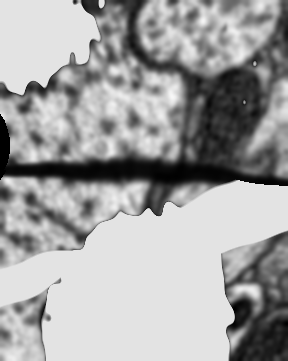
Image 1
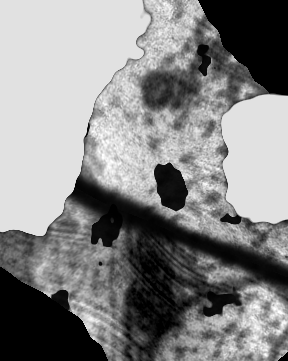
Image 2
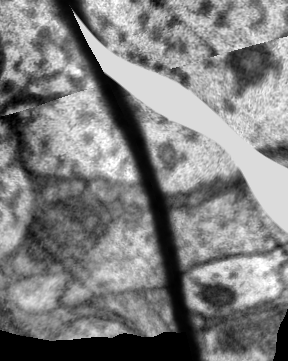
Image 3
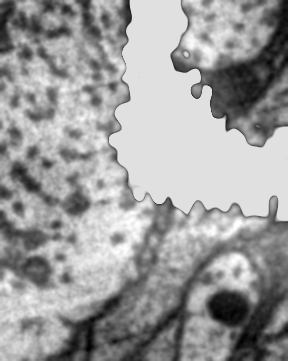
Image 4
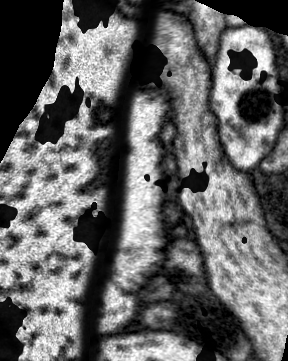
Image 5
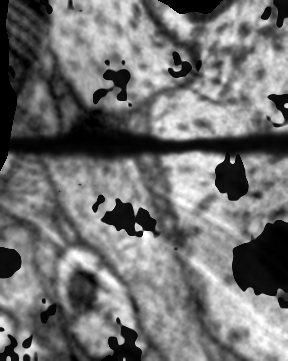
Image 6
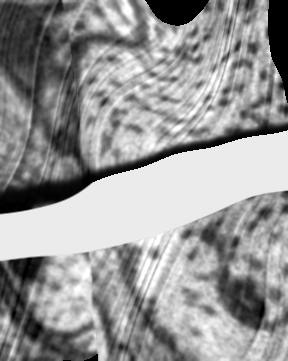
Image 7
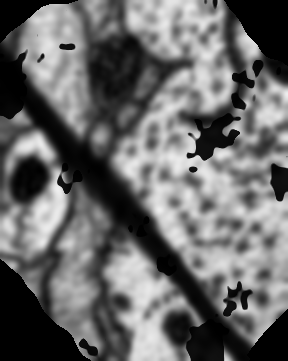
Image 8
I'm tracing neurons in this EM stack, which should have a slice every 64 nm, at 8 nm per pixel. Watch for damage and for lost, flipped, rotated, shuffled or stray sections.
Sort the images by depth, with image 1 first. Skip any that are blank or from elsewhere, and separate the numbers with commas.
1, 3, 6, 8, 7, 5, 4, 2

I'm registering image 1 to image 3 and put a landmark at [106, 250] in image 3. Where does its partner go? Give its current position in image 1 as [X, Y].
[237, 158]

